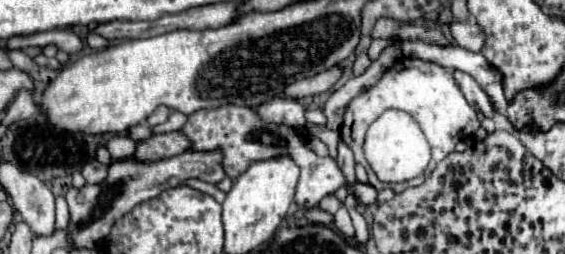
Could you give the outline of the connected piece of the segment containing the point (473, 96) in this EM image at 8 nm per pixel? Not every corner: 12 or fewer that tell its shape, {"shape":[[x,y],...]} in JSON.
{"shape":[[453,70],[457,86],[473,108],[493,116],[487,94],[469,74]]}

